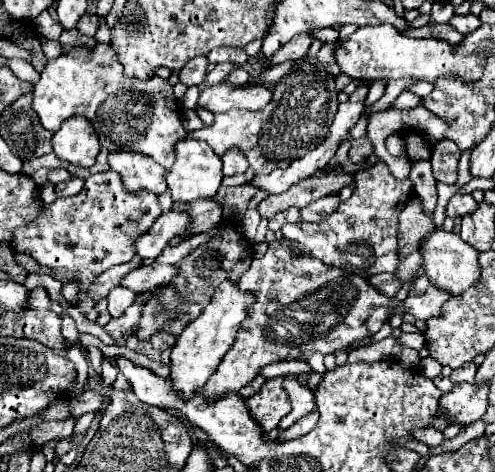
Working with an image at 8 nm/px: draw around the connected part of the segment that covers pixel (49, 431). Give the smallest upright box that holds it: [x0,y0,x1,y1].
[29,416,75,447]

